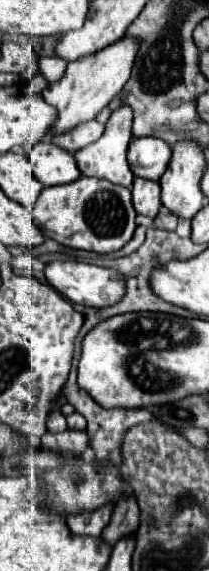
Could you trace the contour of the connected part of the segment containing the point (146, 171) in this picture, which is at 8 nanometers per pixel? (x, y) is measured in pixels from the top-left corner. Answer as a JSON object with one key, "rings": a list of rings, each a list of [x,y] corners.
{"rings":[[[140,137],[130,143],[128,163],[136,177],[158,181],[168,167],[172,149],[156,137]]]}

